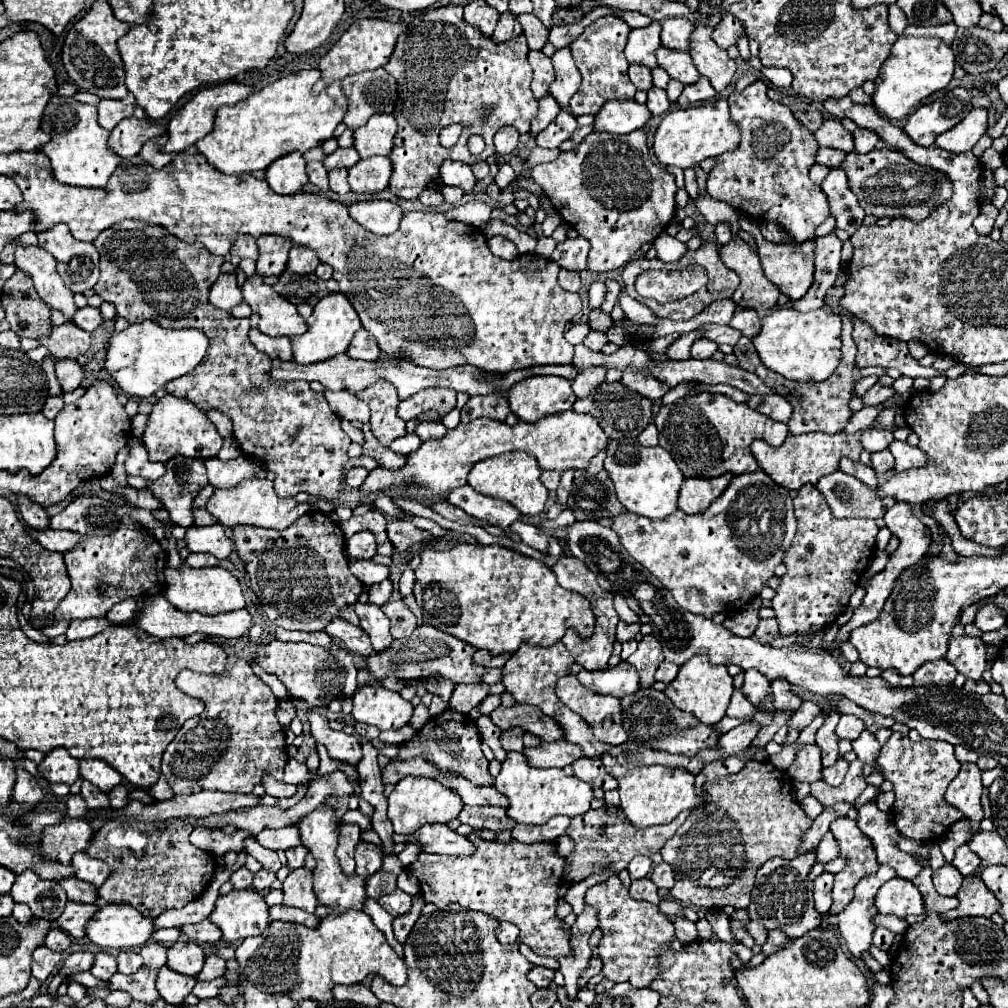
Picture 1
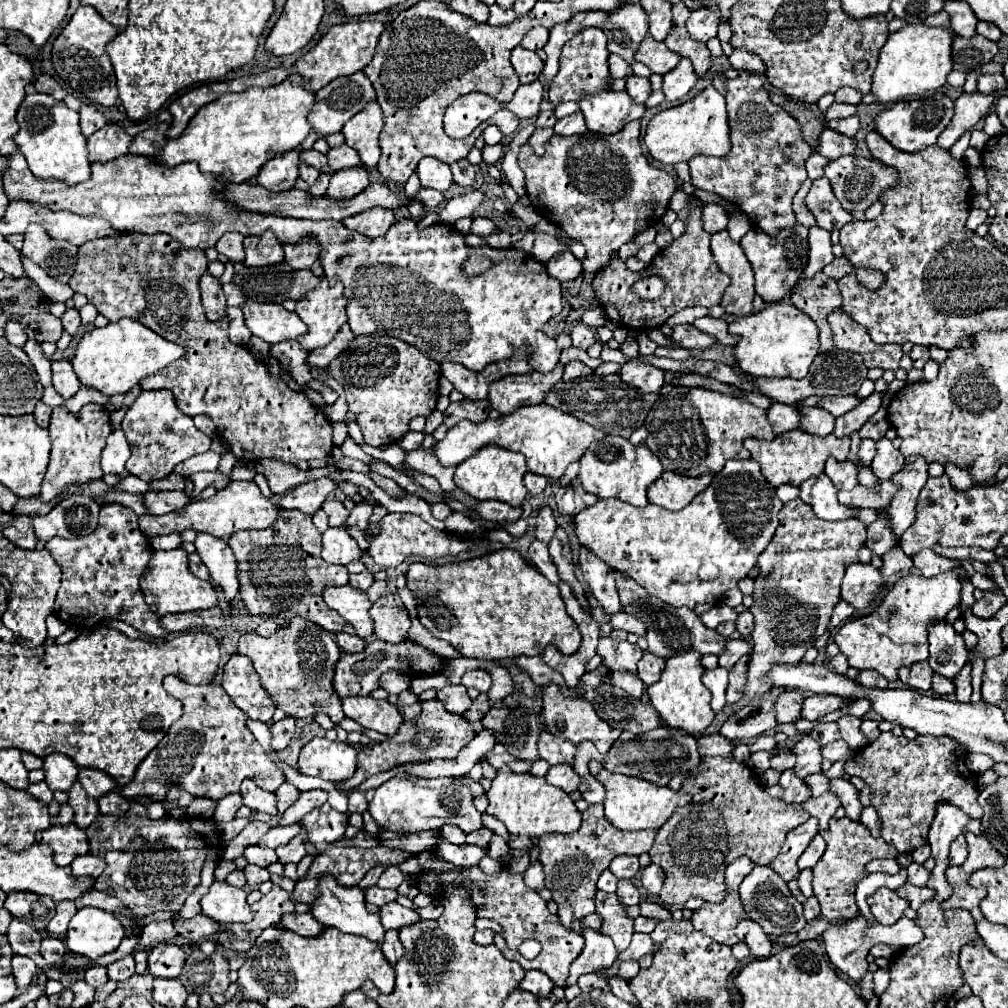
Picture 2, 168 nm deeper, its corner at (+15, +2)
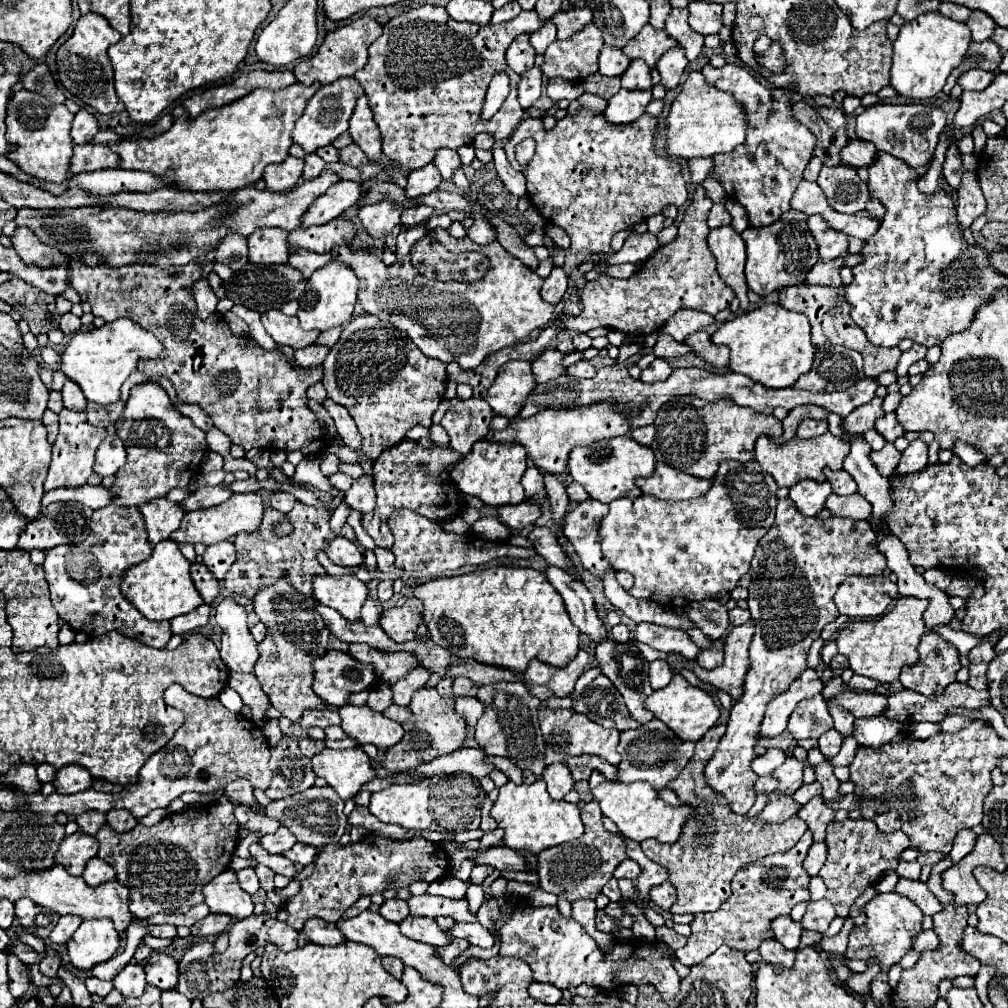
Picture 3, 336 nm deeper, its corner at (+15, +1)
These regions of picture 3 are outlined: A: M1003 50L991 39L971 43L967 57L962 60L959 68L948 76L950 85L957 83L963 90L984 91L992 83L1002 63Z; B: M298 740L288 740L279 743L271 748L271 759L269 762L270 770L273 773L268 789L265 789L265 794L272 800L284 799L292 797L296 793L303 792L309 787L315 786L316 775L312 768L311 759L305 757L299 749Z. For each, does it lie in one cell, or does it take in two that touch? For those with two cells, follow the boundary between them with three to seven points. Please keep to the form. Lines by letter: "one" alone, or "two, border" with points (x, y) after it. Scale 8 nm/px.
A: two, border (995, 73), (974, 67), (964, 71), (956, 79), (956, 82)
B: one

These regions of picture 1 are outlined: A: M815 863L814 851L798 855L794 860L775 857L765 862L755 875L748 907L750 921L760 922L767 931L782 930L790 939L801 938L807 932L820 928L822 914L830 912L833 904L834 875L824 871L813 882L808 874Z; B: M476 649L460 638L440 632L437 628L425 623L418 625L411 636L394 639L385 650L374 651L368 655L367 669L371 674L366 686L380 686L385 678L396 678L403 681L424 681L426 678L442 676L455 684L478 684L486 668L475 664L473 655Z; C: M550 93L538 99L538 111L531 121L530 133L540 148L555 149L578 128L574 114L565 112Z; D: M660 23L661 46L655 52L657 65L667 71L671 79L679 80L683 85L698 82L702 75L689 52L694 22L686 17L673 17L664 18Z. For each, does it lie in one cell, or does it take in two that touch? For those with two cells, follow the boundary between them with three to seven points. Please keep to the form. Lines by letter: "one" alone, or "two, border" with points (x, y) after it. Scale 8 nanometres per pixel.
A: two, border (814, 882), (811, 900), (814, 908), (821, 915)
B: one
C: two, border (561, 109), (542, 132), (534, 135)
D: two, border (661, 45), (667, 48), (688, 51)

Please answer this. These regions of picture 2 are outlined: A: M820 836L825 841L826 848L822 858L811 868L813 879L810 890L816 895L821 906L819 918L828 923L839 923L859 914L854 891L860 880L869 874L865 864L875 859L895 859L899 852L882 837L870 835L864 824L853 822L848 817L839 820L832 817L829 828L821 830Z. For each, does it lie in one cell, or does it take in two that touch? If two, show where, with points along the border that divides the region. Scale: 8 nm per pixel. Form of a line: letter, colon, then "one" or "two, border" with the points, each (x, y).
A: one

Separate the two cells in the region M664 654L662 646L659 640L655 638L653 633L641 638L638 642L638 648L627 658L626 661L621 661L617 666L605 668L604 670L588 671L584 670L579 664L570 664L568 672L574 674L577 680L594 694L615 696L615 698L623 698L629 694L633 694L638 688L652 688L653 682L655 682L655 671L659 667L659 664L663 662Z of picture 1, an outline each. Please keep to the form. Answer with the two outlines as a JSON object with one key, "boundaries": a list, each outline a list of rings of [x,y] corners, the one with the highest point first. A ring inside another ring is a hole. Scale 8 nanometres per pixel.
{"boundaries":[[[[653,633],[641,638],[638,648],[627,658],[626,662],[633,665],[639,674],[639,687],[652,688],[655,682],[655,671],[663,662],[664,654],[659,640]]],[[[626,661],[598,671],[584,670],[579,664],[573,663],[570,664],[568,672],[574,674],[581,685],[594,694],[621,699],[639,688],[639,674],[636,668]]]]}

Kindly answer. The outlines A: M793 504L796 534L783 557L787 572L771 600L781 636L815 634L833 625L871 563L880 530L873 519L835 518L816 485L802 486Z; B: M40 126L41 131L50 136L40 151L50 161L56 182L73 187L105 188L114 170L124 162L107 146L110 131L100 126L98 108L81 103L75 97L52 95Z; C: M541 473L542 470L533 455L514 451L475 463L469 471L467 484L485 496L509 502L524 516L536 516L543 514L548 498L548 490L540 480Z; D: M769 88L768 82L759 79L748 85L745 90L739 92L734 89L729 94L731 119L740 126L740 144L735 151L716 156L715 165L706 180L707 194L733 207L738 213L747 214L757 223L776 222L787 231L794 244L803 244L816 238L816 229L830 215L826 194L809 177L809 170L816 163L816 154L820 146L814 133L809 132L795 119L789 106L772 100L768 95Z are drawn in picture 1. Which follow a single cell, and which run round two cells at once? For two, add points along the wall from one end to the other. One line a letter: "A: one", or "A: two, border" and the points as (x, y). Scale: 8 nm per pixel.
A: one
B: one
C: one
D: one

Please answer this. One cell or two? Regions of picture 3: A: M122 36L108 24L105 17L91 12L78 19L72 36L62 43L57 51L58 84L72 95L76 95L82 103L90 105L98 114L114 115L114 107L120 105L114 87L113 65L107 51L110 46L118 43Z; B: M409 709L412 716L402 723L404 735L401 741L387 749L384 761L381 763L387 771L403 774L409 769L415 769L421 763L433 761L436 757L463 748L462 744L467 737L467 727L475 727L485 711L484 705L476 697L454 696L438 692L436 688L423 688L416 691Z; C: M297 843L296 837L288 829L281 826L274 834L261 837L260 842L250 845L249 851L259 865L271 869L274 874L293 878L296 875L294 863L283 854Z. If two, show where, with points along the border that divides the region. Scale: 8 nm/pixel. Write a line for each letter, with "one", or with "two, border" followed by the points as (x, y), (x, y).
A: one
B: two, border (454, 696), (454, 708), (463, 717), (467, 726)
C: two, border (260, 842), (269, 852), (282, 855)

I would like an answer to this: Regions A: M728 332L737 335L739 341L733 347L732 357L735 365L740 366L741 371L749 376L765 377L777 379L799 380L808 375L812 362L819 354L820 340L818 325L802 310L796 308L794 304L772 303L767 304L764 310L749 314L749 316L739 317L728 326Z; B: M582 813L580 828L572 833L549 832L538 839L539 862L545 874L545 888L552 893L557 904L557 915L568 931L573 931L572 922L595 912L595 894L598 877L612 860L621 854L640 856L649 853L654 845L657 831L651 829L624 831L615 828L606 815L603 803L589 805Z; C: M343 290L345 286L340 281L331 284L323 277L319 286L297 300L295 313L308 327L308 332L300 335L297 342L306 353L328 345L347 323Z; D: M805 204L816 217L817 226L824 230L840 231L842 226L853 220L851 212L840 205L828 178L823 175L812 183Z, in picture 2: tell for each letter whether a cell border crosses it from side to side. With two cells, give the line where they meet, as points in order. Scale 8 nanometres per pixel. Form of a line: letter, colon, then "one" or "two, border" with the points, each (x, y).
A: one
B: one
C: one
D: one

